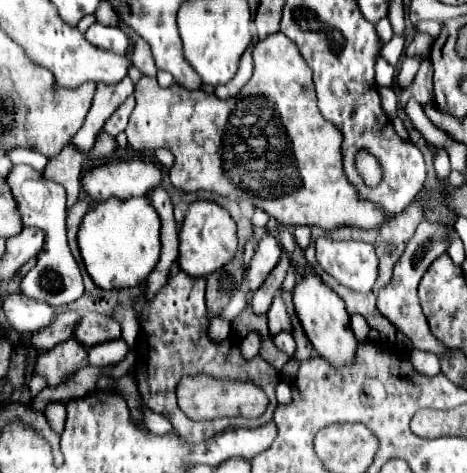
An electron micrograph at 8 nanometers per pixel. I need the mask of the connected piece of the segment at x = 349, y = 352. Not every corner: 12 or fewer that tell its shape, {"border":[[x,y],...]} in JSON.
{"border":[[300,275],[294,311],[318,355],[352,363],[358,341],[344,301]]}

